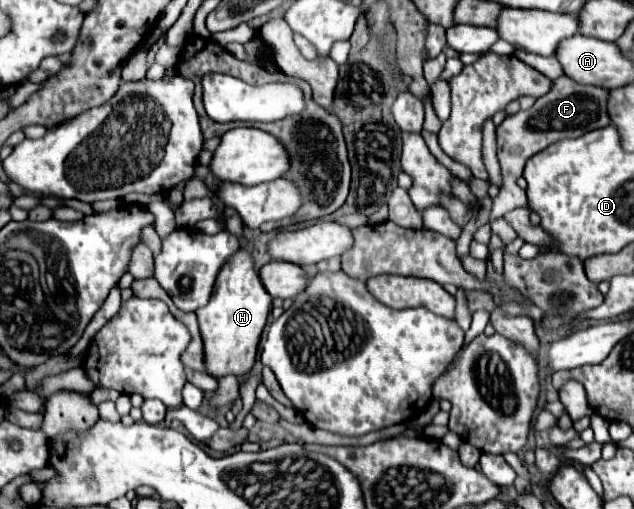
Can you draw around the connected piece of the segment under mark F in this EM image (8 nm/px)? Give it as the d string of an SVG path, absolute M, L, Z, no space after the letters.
M566 75L554 79L550 91L528 109L528 111L518 111L514 115L508 115L498 127L496 127L496 143L498 143L498 163L502 171L502 187L496 199L492 199L492 213L490 221L504 217L514 207L526 205L526 193L516 185L516 179L522 175L524 163L538 151L546 149L548 145L560 141L560 139L570 139L570 137L580 137L588 131L602 129L610 125L608 111L606 111L606 89L600 87L590 87L590 85L580 85L574 83L572 79L566 79Z

